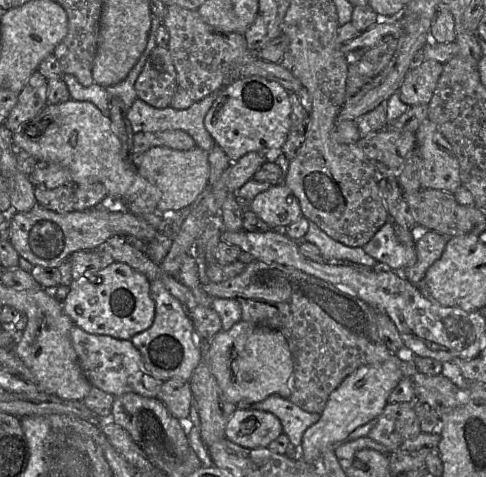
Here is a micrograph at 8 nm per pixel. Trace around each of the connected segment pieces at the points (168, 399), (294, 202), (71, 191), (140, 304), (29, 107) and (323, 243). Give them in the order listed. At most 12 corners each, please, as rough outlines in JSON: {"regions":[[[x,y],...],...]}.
{"regions":[[[164,381],[157,399],[174,418],[188,418],[187,381]],[[283,183],[271,185],[247,209],[273,230],[302,216]],[[36,186],[36,202],[59,214],[99,205],[105,186]],[[114,262],[72,282],[63,311],[130,340],[155,317],[151,281]],[[36,70],[6,118],[16,132],[47,104],[47,79]],[[309,221],[303,241],[325,263],[388,269],[362,247],[348,247]]]}

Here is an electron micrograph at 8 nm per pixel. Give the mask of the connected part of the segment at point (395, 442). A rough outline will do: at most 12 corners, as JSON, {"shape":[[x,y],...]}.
{"shape":[[388,403],[367,436],[389,453],[420,433],[413,403]]}

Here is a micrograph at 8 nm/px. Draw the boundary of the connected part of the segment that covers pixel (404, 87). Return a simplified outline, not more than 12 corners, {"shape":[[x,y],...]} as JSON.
{"shape":[[414,59],[397,92],[408,106],[428,105],[443,64]]}

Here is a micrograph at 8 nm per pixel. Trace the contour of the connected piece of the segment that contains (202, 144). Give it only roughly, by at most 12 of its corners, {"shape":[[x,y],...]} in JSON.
{"shape":[[221,89],[182,110],[136,99],[126,112],[133,133],[183,130],[209,152],[204,118]]}

